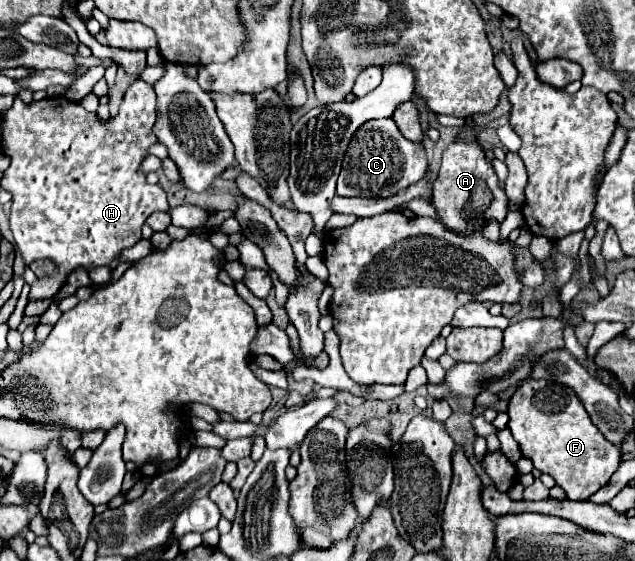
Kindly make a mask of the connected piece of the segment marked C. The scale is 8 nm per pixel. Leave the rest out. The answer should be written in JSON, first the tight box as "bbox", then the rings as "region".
{"bbox":[337,118,425,198],"region":[[[381,118],[373,122],[365,122],[361,126],[345,152],[343,168],[337,180],[337,194],[339,196],[373,196],[373,198],[387,198],[397,194],[399,190],[407,188],[409,184],[417,182],[425,174],[425,150],[419,142],[407,140],[393,118]]]}

